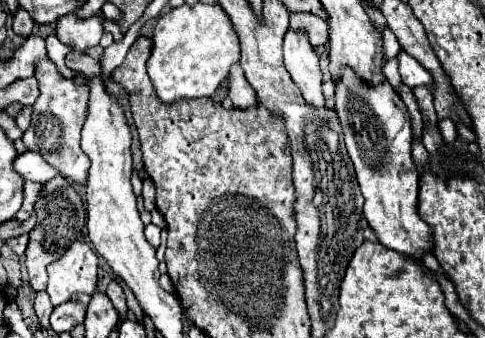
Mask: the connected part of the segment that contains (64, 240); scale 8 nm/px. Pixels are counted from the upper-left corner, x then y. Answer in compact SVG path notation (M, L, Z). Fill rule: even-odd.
M57 175L43 185L41 199L35 203L35 213L39 217L35 229L29 233L29 245L25 251L25 265L31 279L33 291L45 291L47 287L47 271L45 267L57 261L73 241L79 239L81 229L85 225L85 207L77 191L65 181L65 177Z

